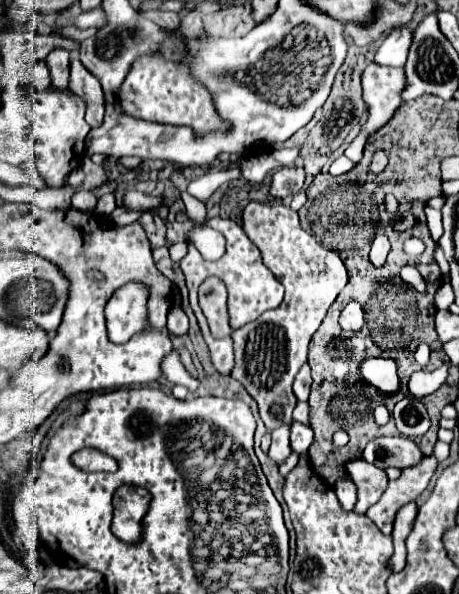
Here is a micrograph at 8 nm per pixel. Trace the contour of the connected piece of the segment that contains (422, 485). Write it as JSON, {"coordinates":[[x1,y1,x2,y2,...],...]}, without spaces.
{"coordinates":[[425,456,423,462,417,462,415,466,401,470,401,476,397,480,389,480,387,490,383,492,379,502,367,510,367,516,383,534,391,534,393,520,399,508,407,502,417,500,417,496,429,486,431,476,437,470,437,464,439,462,435,456]]}

